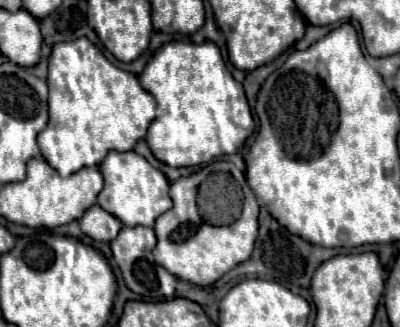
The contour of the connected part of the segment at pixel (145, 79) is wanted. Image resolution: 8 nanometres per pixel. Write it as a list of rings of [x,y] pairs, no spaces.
[[[171,41],[163,45],[145,65],[145,71],[135,77],[139,85],[145,87],[145,91],[149,91],[157,101],[157,117],[151,121],[145,139],[153,155],[171,167],[193,167],[207,163],[219,155],[237,153],[255,129],[243,85],[235,81],[233,75],[227,71],[221,51],[213,41],[205,41],[199,45]]]

